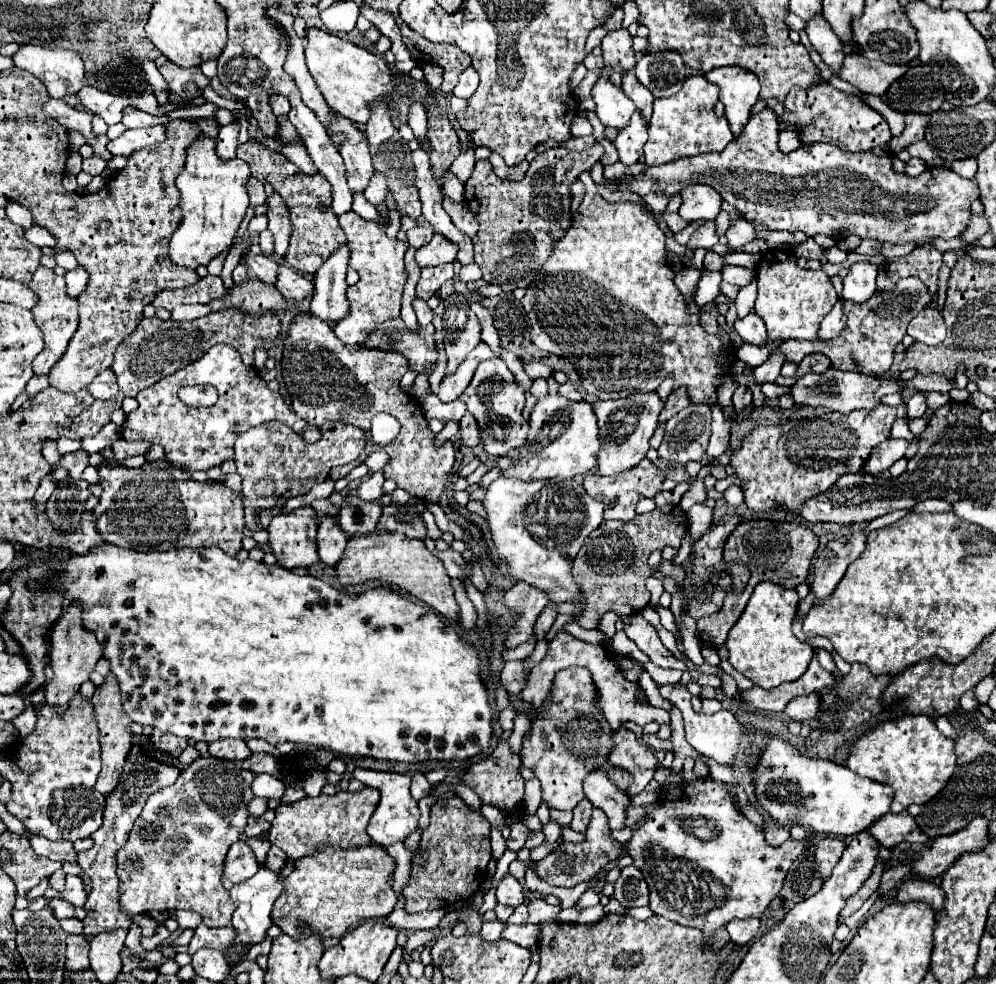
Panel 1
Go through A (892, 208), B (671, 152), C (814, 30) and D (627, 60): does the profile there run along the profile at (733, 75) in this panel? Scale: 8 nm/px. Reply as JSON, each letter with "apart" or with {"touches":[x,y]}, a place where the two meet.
{"A":{"touches":[743,128]},"B":{"touches":[714,84]},"C":"apart","D":"apart"}

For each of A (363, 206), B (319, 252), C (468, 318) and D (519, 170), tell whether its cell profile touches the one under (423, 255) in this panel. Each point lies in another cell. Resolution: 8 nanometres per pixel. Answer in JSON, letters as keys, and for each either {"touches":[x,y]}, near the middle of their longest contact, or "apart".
{"A":"apart","B":"apart","C":"apart","D":"apart"}

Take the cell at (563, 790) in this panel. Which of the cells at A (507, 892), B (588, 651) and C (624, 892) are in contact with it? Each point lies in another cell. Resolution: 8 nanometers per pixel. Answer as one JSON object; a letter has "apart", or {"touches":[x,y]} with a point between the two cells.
{"A":"apart","B":{"touches":[594,688]},"C":"apart"}

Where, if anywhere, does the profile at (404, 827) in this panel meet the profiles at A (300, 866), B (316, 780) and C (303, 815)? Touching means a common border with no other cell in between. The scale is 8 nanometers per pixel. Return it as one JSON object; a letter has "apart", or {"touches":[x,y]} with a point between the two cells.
{"A":{"touches":[379,846]},"B":"apart","C":{"touches":[373,812]}}

